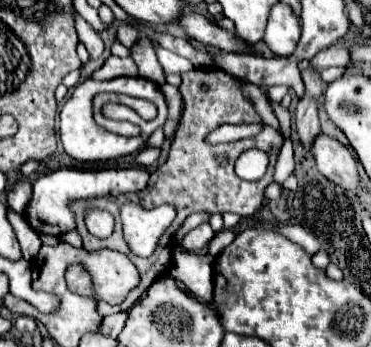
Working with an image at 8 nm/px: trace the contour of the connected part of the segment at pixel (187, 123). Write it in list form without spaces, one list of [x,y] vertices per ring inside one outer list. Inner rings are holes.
[[[191,69],[187,73],[181,75],[181,95],[185,99],[185,111],[183,111],[183,117],[181,117],[181,123],[177,127],[177,133],[175,133],[175,139],[171,143],[171,151],[169,151],[169,159],[165,165],[161,165],[155,173],[151,173],[151,179],[147,183],[147,187],[143,191],[137,191],[137,193],[127,193],[127,195],[105,195],[105,197],[91,197],[91,199],[75,199],[71,201],[71,211],[75,213],[75,221],[77,221],[77,233],[81,235],[83,239],[83,247],[87,251],[99,251],[99,249],[113,249],[113,251],[119,251],[119,253],[125,253],[131,257],[133,265],[137,267],[139,271],[139,285],[131,289],[131,293],[127,295],[127,299],[121,303],[121,305],[107,305],[105,301],[99,301],[97,303],[97,311],[99,315],[107,317],[107,315],[113,315],[113,313],[121,313],[121,311],[129,311],[131,305],[135,305],[143,291],[147,287],[151,287],[151,283],[159,277],[163,277],[167,273],[167,269],[171,267],[171,239],[175,235],[175,231],[179,229],[179,225],[171,225],[165,235],[159,239],[159,245],[155,249],[155,253],[151,257],[137,257],[129,251],[127,243],[123,241],[123,233],[121,233],[121,221],[119,221],[119,207],[121,203],[125,201],[135,201],[139,205],[143,205],[145,209],[153,209],[153,207],[159,207],[163,203],[171,203],[179,213],[181,213],[181,223],[187,215],[195,213],[195,211],[207,211],[207,213],[237,213],[241,217],[249,217],[253,215],[255,211],[261,209],[263,201],[265,201],[265,187],[269,183],[273,183],[273,169],[275,169],[275,161],[277,161],[277,155],[281,151],[281,145],[283,145],[283,137],[277,129],[273,127],[267,127],[263,125],[263,131],[255,137],[249,137],[249,139],[241,139],[241,141],[233,141],[233,143],[219,143],[219,145],[207,145],[205,143],[205,137],[221,127],[223,123],[263,123],[259,113],[255,111],[255,107],[243,97],[241,89],[239,89],[239,83],[225,71],[221,69]],[[247,149],[261,149],[265,153],[269,153],[269,169],[265,173],[263,179],[259,181],[243,181],[235,175],[235,161],[237,157],[247,151]],[[87,207],[101,207],[109,213],[113,213],[115,217],[115,231],[111,237],[107,239],[97,239],[93,237],[87,229],[85,229],[85,223],[83,223],[83,215],[85,215],[85,209]]]

